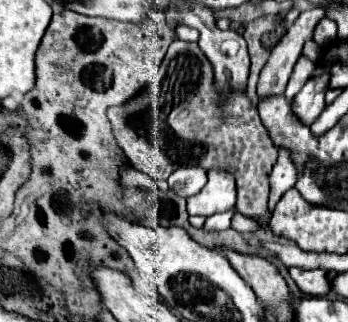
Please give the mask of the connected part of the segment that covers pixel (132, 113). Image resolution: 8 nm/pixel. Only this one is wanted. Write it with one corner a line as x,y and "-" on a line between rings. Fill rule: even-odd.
182,40
170,44
160,66
162,80
158,92
150,96
150,92
140,90
122,106
108,108
114,140
130,164
154,180
168,180
178,166
188,164
232,172
238,192
236,210
268,222
270,172
276,162
276,148
246,94
218,96
212,90
212,66
204,55
197,54
194,44
196,48
196,43

